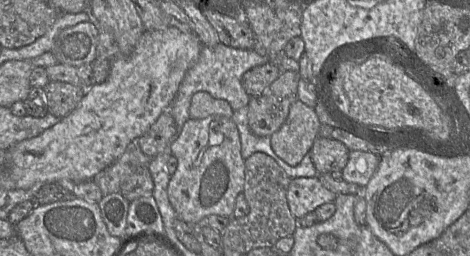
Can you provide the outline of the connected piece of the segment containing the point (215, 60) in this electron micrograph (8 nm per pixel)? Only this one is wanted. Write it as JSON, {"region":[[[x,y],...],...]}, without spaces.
{"region":[[[218,43],[214,47],[202,46],[197,62],[186,73],[177,95],[170,105],[177,132],[180,134],[181,129],[188,119],[189,109],[193,95],[200,91],[208,92],[216,99],[226,100],[233,111],[248,105],[250,97],[242,86],[242,76],[248,70],[269,62],[267,57],[258,54],[253,49],[238,49]]]}

